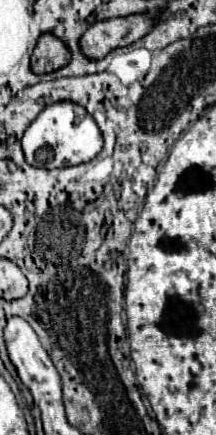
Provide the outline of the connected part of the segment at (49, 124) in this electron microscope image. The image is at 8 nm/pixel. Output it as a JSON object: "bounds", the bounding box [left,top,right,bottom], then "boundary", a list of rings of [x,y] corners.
{"bounds":[21,100,103,170],"boundary":[[[63,100],[63,102],[47,104],[37,114],[37,118],[25,130],[21,146],[31,166],[51,170],[51,168],[65,168],[93,160],[103,148],[103,138],[95,118],[83,106]]]}

